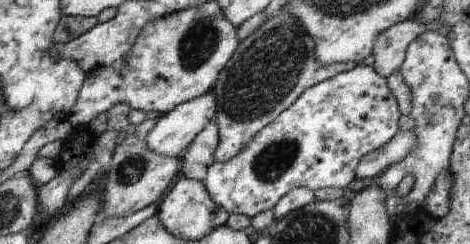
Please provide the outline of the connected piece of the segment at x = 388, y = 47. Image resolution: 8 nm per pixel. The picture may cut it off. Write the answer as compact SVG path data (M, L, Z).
M415 19L393 25L384 30L373 43L372 55L375 58L374 69L381 78L390 79L404 63L407 47L421 33L434 30L445 36L448 28L438 21L421 24Z

